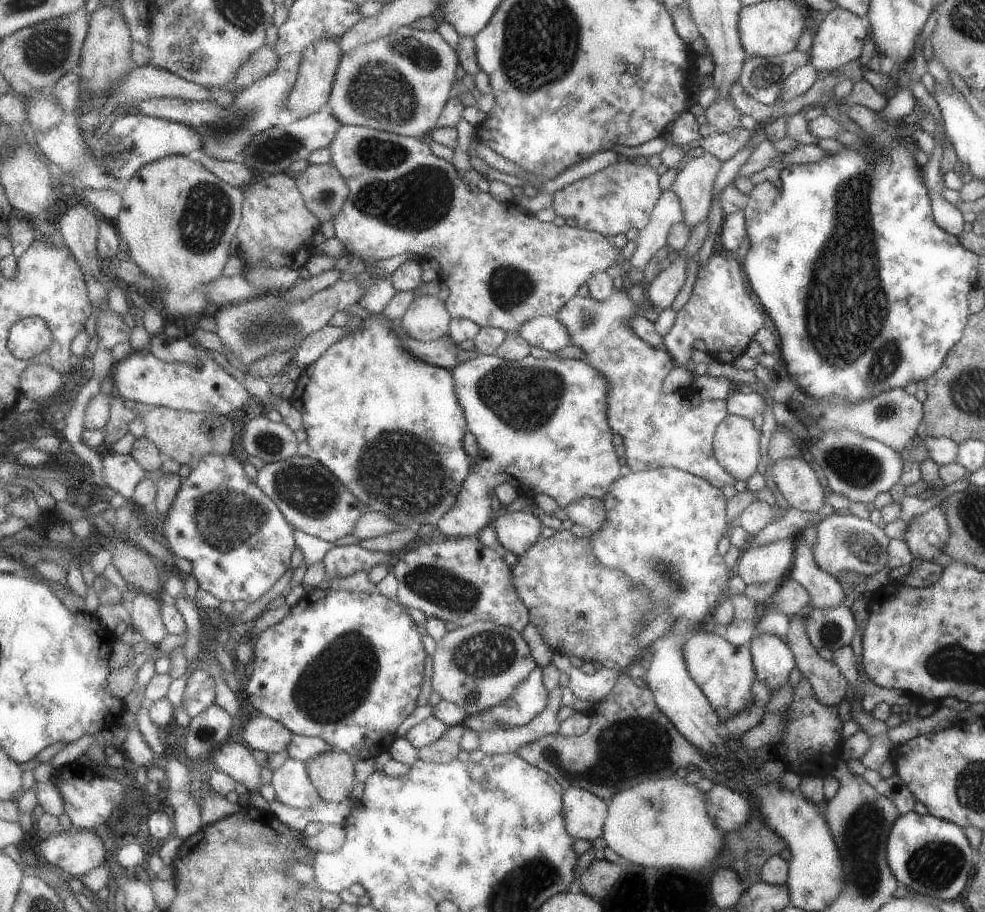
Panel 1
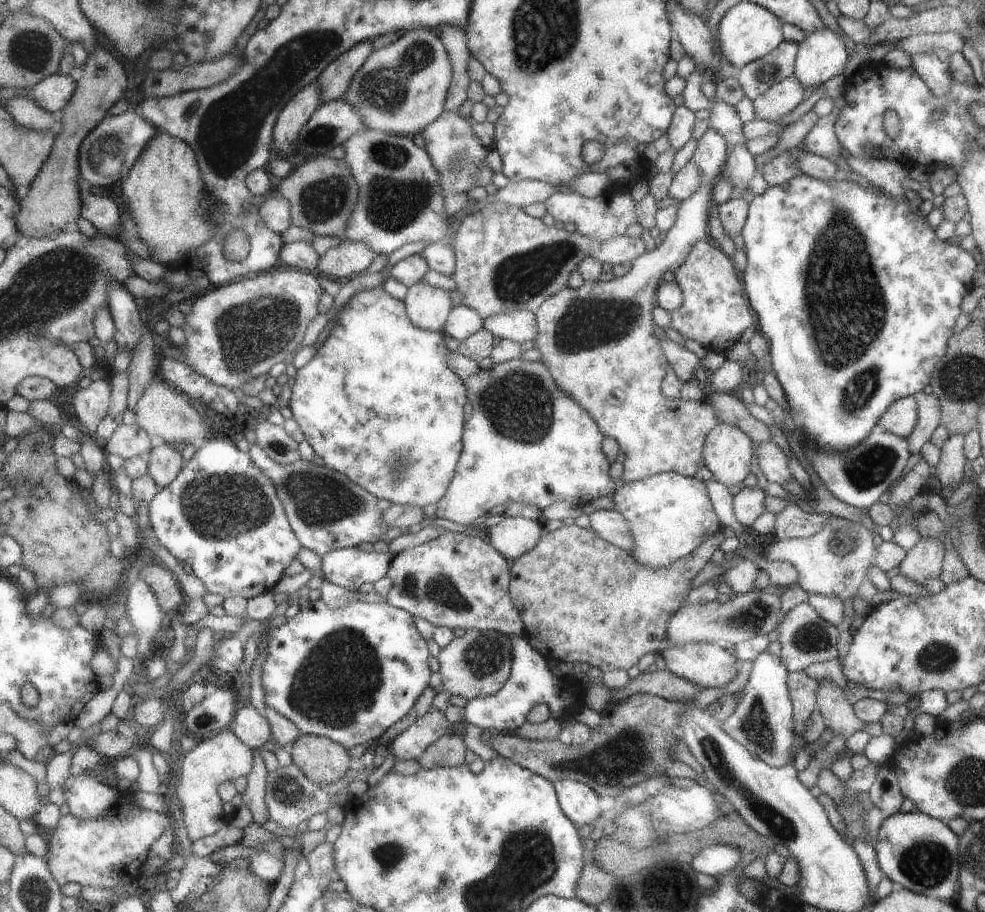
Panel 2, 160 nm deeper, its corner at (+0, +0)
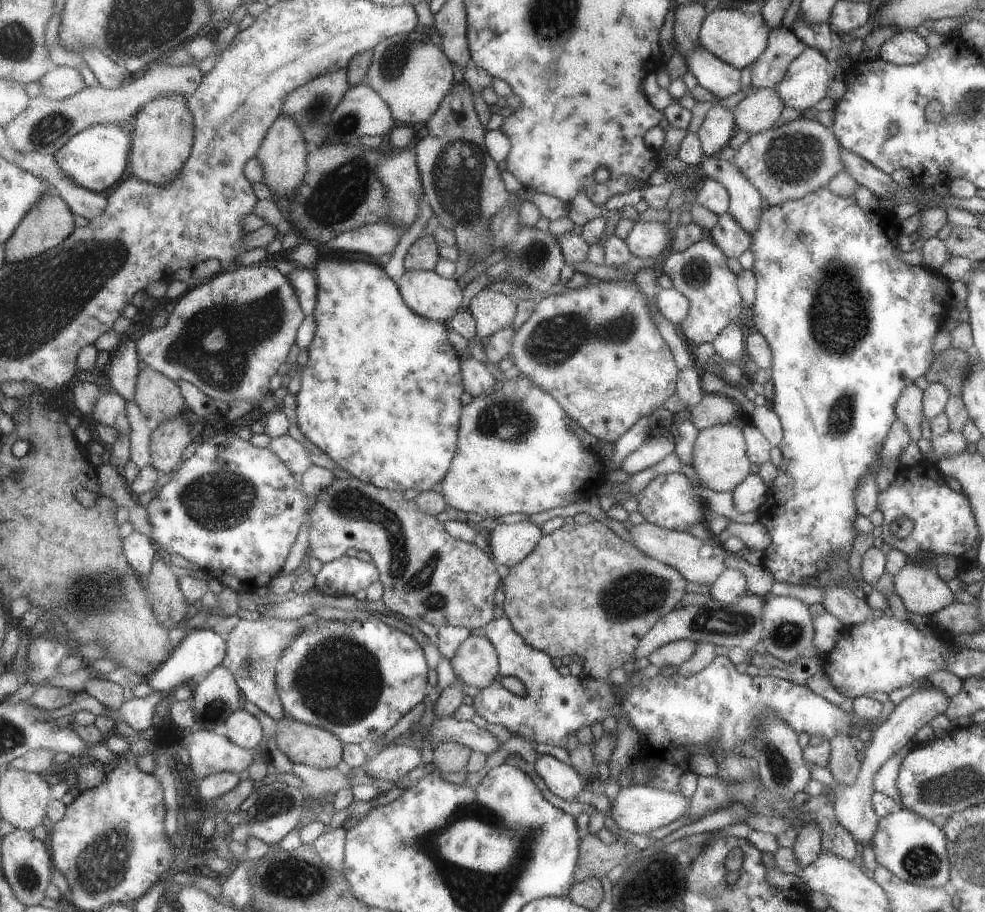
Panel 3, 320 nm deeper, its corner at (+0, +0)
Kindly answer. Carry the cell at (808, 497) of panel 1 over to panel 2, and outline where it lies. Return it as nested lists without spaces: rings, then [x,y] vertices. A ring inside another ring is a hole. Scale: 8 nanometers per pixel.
[[[773,442],[759,443],[757,446],[757,468],[767,479],[768,483],[776,483],[784,488],[793,479],[787,460],[782,450]]]

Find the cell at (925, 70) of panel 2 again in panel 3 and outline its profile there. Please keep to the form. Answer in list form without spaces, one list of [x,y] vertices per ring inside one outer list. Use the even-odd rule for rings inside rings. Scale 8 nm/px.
[[[897,29],[893,36],[881,43],[878,57],[895,65],[911,65],[921,62],[927,50],[924,38],[915,30]]]

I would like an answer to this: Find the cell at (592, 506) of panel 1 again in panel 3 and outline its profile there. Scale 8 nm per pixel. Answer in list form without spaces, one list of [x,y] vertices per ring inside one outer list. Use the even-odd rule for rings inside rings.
[[[625,521],[624,528],[629,544],[637,546],[643,554],[655,558],[657,562],[675,568],[687,582],[711,586],[721,575],[721,572],[726,570],[723,563],[723,549],[721,544],[715,542],[714,538],[701,540],[701,538],[691,536],[689,533],[665,530],[646,522],[633,525],[631,522]]]

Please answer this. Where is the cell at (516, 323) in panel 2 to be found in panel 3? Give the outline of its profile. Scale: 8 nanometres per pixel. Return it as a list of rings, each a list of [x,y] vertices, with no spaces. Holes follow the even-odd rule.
[[[483,289],[478,292],[468,306],[477,322],[478,336],[487,340],[495,332],[512,326],[516,314],[517,301],[495,290]]]

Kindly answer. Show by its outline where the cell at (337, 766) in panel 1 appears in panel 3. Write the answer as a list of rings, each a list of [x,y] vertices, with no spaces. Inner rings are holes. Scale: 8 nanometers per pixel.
[[[286,715],[275,728],[276,746],[292,763],[327,770],[344,760],[346,746],[323,728],[297,722]]]

